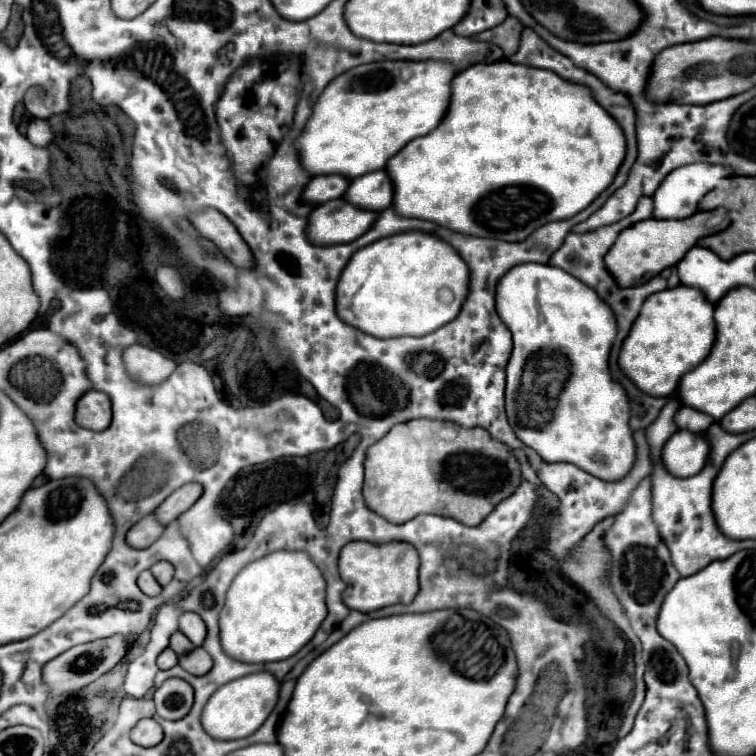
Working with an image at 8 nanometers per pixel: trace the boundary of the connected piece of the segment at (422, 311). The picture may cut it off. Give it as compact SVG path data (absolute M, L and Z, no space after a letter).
M402 232L360 248L336 286L336 314L342 322L376 338L426 336L460 312L468 294L468 266L458 252L426 232Z

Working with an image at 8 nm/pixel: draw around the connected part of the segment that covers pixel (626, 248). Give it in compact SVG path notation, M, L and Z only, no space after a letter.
M696 212L684 220L642 220L620 232L614 246L608 250L604 264L606 270L614 274L614 280L620 288L632 288L648 282L652 276L660 274L664 268L670 268L682 260L682 256L696 244L698 238L706 236L706 222L712 212Z

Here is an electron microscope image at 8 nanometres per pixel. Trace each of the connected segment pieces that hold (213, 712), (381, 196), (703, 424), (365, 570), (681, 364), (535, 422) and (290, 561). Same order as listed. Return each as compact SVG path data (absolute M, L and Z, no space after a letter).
M268 672L250 674L244 678L232 680L230 684L224 684L206 702L202 710L202 728L212 738L218 738L218 740L240 740L254 734L272 712L278 700L278 688L280 684Z
M376 170L364 174L362 178L354 178L354 182L350 182L348 190L344 192L344 200L356 208L370 212L386 210L392 202L392 186L386 172Z
M682 406L676 416L674 416L674 424L678 426L678 430L690 430L694 434L702 434L708 430L708 426L712 424L714 420L698 410L692 410L692 408L686 408Z
M350 542L342 548L338 558L338 572L344 582L348 582L342 592L342 600L350 610L374 612L392 604L410 604L418 592L418 554L412 544L388 542Z
M676 286L646 298L638 318L634 320L628 338L618 356L618 366L624 374L650 396L672 396L680 378L694 370L710 352L714 342L714 306L700 290Z
M518 264L498 280L496 310L512 332L514 340L514 350L506 366L506 416L518 440L532 448L548 464L570 462L600 480L620 480L632 468L636 450L632 430L628 426L628 396L620 384L612 382L608 372L608 354L612 344L610 308L596 296L592 288L578 282L562 268L548 264Z
M272 552L262 560L250 562L230 584L226 594L226 604L220 612L220 642L222 650L230 654L230 658L238 658L238 662L280 662L294 656L304 644L312 640L322 620L326 618L324 604L326 582L320 570L314 566L308 554L304 552Z

